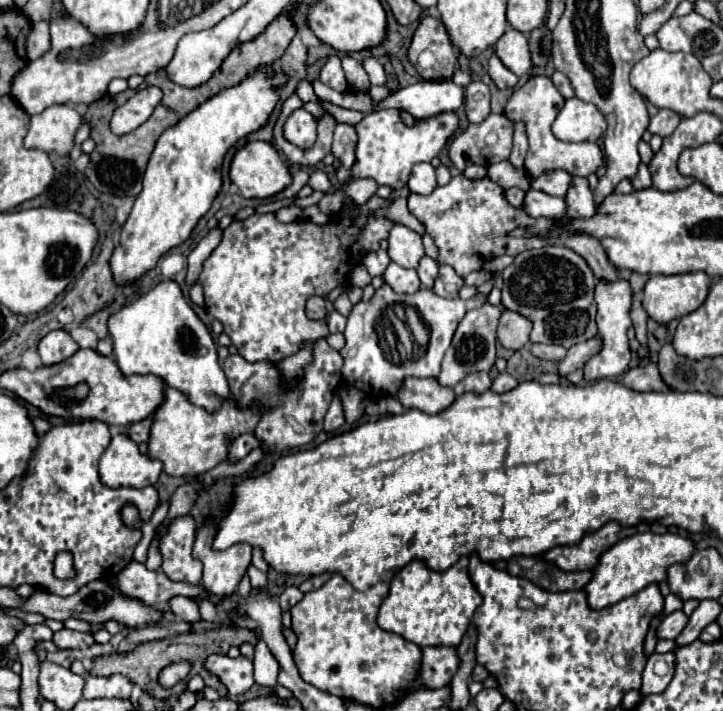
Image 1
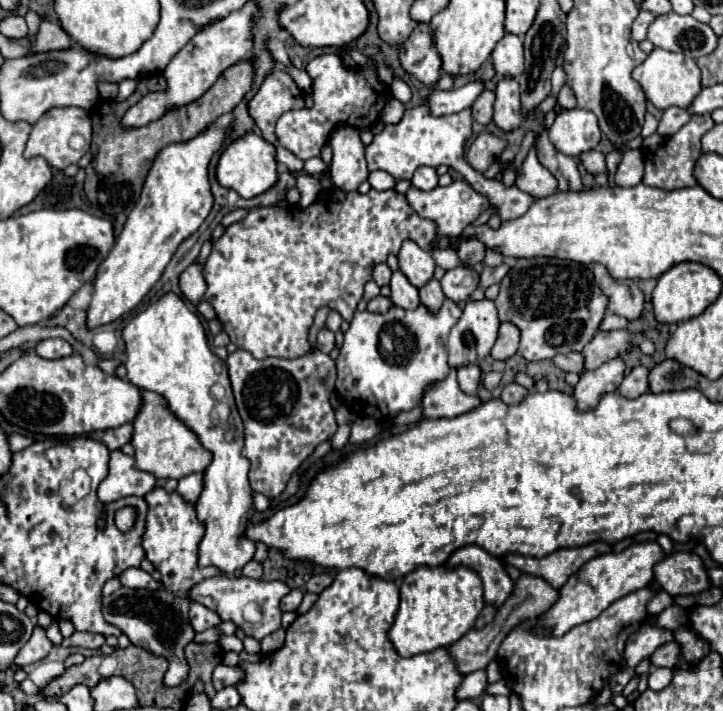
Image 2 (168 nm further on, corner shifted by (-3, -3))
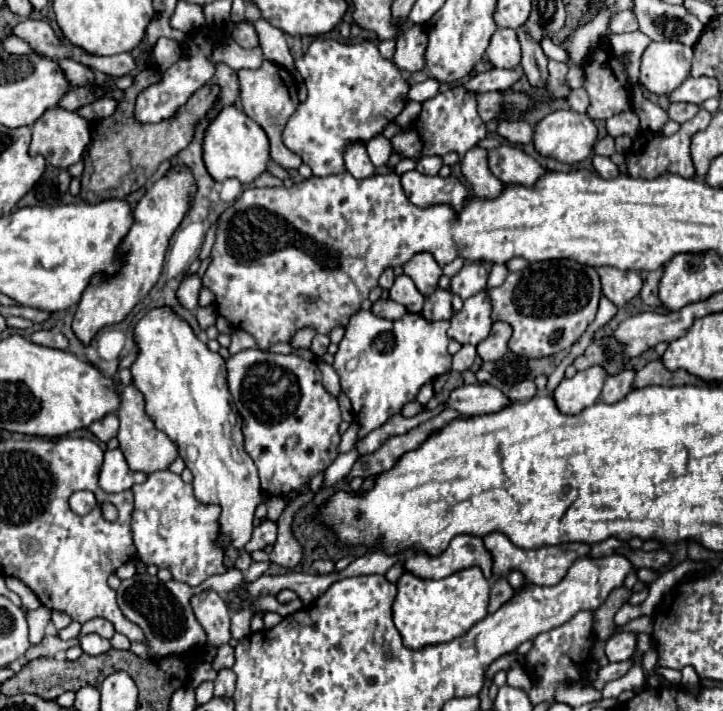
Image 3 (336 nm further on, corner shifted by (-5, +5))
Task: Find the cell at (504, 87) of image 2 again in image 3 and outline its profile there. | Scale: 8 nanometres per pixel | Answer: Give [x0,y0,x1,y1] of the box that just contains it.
[498,118,534,142]

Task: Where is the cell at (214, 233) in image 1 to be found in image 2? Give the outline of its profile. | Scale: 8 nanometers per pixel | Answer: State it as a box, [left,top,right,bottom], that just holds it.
[180,262,206,306]

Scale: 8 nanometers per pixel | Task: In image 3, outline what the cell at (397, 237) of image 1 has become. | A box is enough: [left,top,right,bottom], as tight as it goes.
[404,252,442,294]

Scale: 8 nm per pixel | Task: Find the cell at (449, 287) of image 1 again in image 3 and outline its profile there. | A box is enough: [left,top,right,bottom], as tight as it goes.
[450,262,492,300]

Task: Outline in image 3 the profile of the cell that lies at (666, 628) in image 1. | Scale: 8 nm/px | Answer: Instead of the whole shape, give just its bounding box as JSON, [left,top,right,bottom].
[606,632,638,662]

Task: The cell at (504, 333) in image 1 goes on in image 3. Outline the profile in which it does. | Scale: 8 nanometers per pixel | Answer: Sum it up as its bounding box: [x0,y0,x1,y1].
[478,322,512,362]

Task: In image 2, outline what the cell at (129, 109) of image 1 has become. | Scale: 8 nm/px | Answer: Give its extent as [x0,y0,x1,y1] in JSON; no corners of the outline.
[122,2,258,128]

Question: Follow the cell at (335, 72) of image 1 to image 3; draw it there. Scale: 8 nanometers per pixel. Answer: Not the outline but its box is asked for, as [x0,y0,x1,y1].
[284,38,408,176]

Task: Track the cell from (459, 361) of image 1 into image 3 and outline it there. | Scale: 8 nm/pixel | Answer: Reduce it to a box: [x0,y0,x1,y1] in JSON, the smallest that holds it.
[448,290,492,346]

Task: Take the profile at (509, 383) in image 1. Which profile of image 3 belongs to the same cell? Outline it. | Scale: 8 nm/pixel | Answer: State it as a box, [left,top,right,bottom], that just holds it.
[508,378,536,402]

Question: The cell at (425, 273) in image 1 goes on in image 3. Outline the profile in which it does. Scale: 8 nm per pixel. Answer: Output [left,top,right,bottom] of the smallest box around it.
[422,288,452,320]

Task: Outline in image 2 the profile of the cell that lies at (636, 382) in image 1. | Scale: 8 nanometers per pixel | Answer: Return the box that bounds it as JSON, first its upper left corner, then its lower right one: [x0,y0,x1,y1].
[618,366,648,398]

